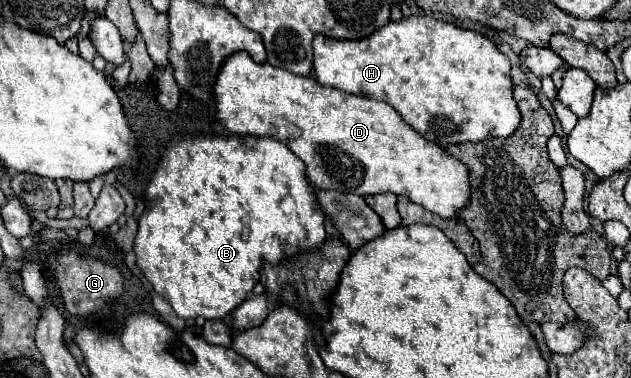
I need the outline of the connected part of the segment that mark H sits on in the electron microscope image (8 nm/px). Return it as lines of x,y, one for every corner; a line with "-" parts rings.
410,16
400,22
390,20
384,28
362,40
336,40
316,34
312,48
312,74
318,84
388,102
400,112
408,126
438,146
480,142
490,136
506,138
514,134
520,124
520,112
512,98
510,60
496,48
492,40
474,30
464,30
432,16

